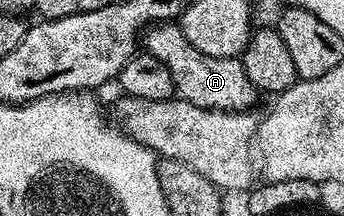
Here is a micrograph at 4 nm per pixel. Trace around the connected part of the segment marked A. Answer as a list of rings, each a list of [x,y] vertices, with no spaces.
[[[157,23],[147,30],[142,37],[142,45],[146,52],[158,59],[170,71],[173,90],[179,100],[194,103],[194,107],[220,109],[231,113],[243,113],[253,108],[258,91],[250,79],[246,79],[246,71],[239,57],[215,57],[202,55],[198,47],[190,47],[190,39],[182,35],[179,24]]]

